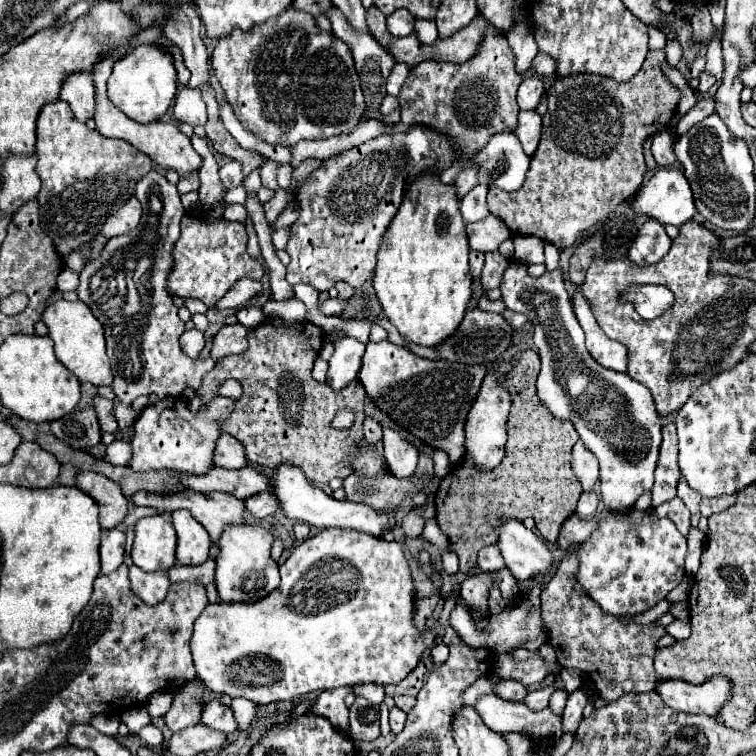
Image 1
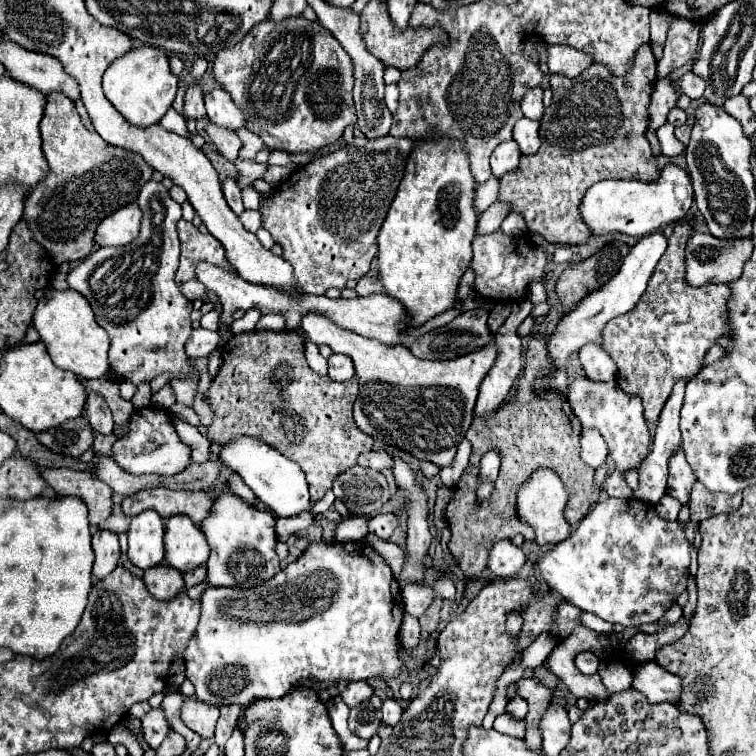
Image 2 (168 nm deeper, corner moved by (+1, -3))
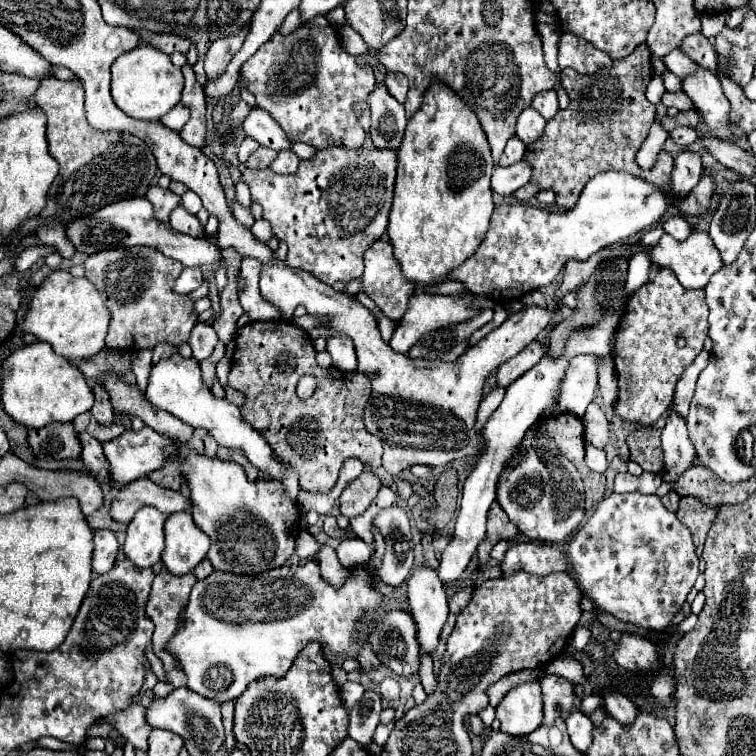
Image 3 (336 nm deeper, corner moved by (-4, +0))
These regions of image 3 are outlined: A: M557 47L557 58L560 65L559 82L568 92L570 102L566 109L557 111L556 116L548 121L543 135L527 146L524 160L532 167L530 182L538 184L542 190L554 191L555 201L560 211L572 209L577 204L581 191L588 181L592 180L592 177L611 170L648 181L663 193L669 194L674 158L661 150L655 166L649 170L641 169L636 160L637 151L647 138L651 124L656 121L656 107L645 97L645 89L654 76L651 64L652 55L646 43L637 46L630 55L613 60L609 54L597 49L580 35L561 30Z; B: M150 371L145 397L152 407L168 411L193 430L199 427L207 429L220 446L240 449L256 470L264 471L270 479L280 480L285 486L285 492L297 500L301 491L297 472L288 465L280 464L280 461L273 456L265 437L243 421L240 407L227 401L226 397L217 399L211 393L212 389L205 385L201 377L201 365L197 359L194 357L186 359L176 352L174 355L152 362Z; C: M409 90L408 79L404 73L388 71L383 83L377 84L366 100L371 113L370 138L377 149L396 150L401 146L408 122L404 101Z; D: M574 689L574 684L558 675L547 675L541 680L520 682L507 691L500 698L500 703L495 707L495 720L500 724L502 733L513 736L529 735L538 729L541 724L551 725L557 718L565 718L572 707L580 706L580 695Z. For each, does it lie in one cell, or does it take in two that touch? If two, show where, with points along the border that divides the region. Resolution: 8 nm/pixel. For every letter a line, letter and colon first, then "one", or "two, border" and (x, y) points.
A: two, border (614, 60), (610, 66), (600, 68), (590, 74), (581, 74), (570, 67), (560, 70)
B: one
C: two, border (384, 83), (386, 90), (403, 104)
D: two, border (540, 680), (543, 701), (543, 723)

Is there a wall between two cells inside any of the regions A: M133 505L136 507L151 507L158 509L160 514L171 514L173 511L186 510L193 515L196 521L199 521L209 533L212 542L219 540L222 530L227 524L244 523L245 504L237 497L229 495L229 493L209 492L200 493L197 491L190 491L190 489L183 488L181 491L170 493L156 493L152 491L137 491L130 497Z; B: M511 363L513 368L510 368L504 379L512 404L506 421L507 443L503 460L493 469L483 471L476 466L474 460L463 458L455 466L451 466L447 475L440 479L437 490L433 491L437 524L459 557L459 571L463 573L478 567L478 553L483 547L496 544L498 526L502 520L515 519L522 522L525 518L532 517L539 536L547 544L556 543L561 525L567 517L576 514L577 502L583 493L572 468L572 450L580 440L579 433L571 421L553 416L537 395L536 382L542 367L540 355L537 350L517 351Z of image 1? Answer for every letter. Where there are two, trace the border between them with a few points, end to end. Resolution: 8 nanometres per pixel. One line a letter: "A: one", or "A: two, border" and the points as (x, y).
A: one
B: one

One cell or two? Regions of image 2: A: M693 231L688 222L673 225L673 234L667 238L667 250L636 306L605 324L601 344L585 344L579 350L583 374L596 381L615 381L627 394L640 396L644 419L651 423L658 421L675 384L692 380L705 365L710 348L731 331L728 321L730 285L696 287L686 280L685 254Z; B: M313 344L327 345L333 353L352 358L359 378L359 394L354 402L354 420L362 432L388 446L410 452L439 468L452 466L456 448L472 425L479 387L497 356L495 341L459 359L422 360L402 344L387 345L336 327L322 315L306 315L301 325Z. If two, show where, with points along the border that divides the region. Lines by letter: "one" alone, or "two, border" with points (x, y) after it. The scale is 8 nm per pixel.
A: two, border (601, 343), (616, 366), (617, 374), (615, 380)
B: one

